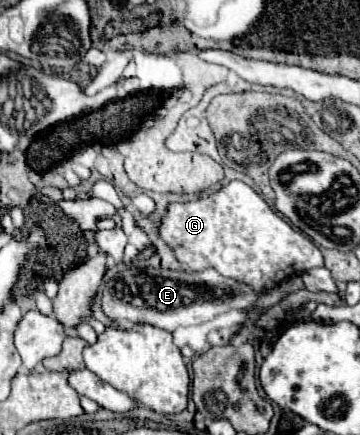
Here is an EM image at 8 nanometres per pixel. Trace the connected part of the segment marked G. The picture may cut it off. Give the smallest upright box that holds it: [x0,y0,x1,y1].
[156,180,324,292]

